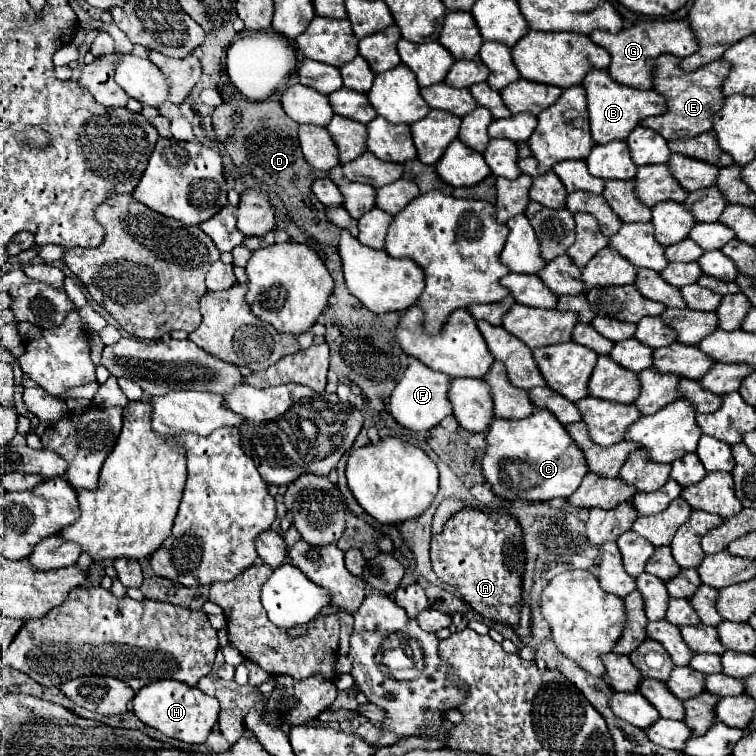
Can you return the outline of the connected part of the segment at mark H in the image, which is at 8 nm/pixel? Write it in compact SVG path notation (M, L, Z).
M160 680L148 684L134 696L132 708L134 714L140 718L140 722L160 730L168 738L176 738L186 744L204 744L210 730L218 722L218 710L220 710L216 698L206 696L198 688L192 688L178 680Z

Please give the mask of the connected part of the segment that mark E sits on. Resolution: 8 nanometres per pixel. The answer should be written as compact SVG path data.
M664 54L656 60L654 66L654 90L664 94L668 100L668 110L662 116L652 116L642 122L642 126L648 126L662 134L666 140L678 140L678 138L694 138L702 132L712 130L714 114L724 106L724 94L722 94L722 82L726 80L730 72L730 64L724 60L710 62L708 66L702 66L696 72L684 72L680 70L680 58L672 54Z

